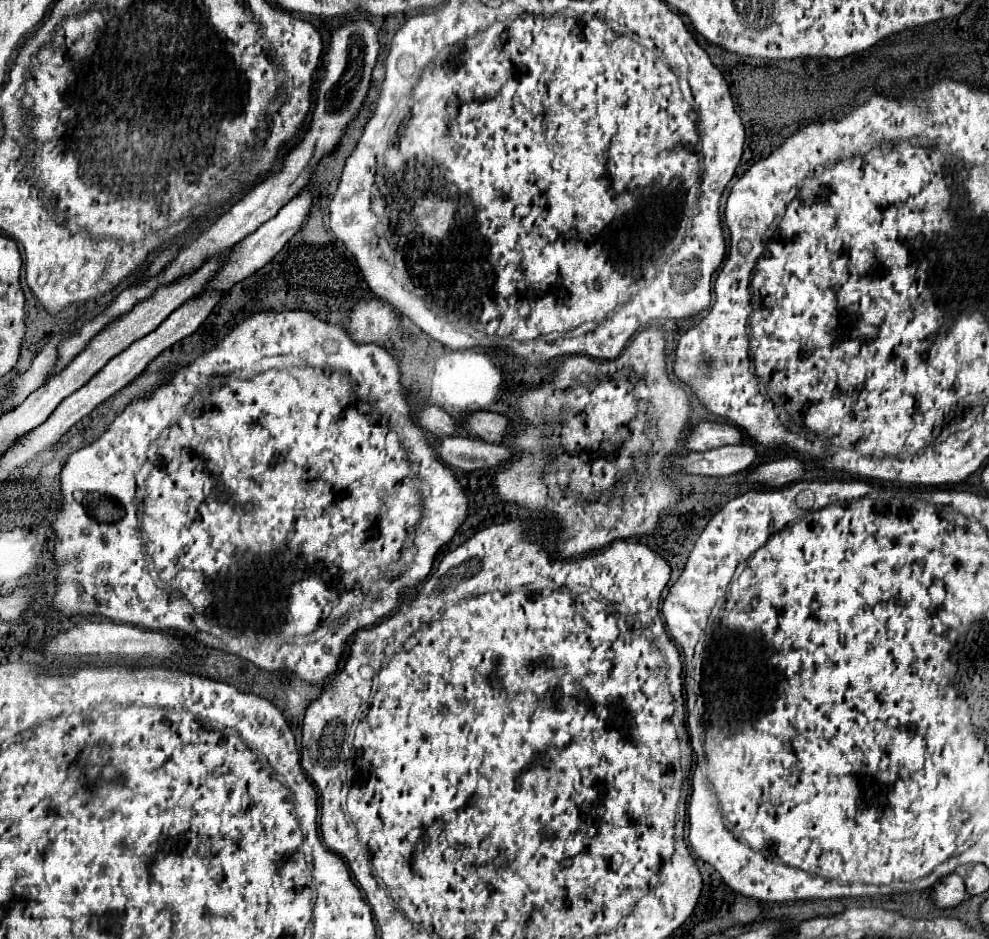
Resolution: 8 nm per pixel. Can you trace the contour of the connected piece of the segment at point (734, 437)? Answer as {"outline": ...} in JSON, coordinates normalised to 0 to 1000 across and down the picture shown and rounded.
{"outline":[[[712,448],[702,453],[694,463],[694,476],[698,480],[716,480],[732,474],[748,474],[750,459],[736,450],[720,450]]]}

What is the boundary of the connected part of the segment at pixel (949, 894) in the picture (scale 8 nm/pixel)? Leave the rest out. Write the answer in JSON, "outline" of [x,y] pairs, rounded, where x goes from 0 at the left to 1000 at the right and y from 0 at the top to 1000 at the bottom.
{"outline":[[[969,930],[957,932],[950,938],[950,942],[944,947],[944,960],[946,960],[946,966],[950,966],[950,968],[954,968],[954,966],[959,966],[959,968],[967,966],[977,955],[979,955],[979,949],[977,949],[975,936]]]}

